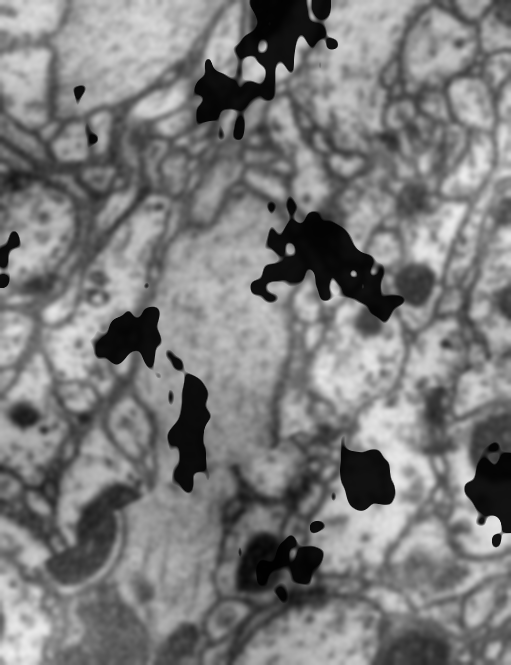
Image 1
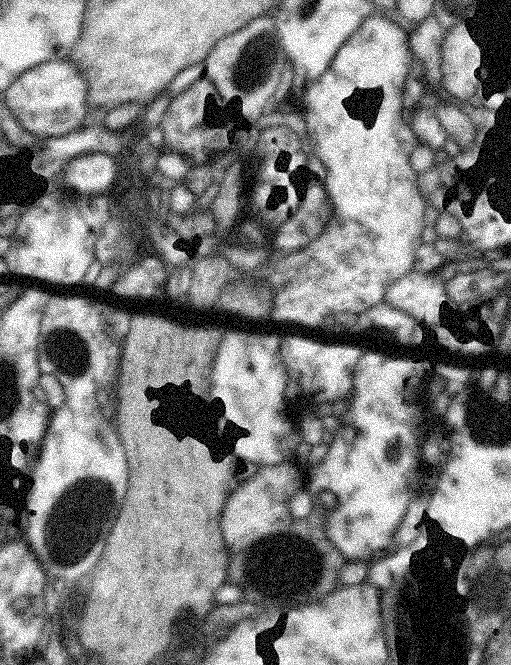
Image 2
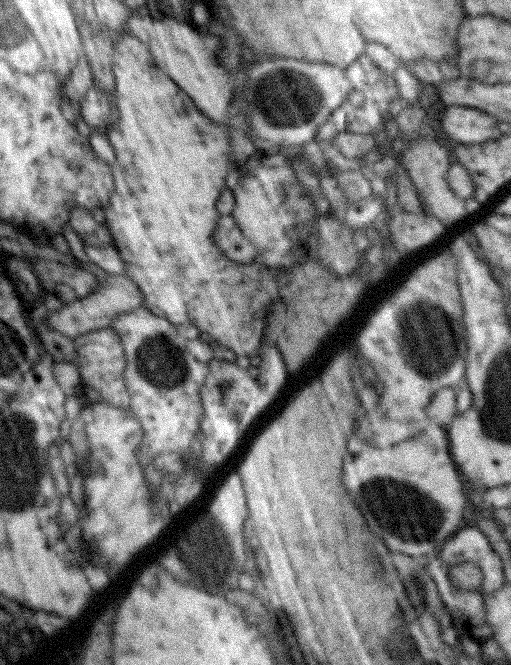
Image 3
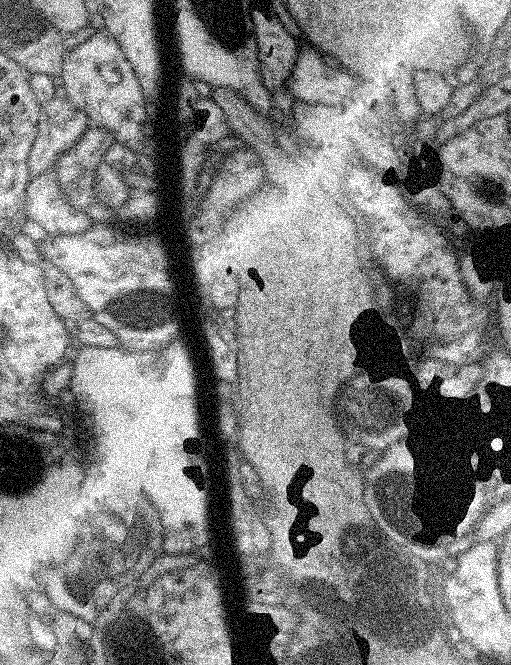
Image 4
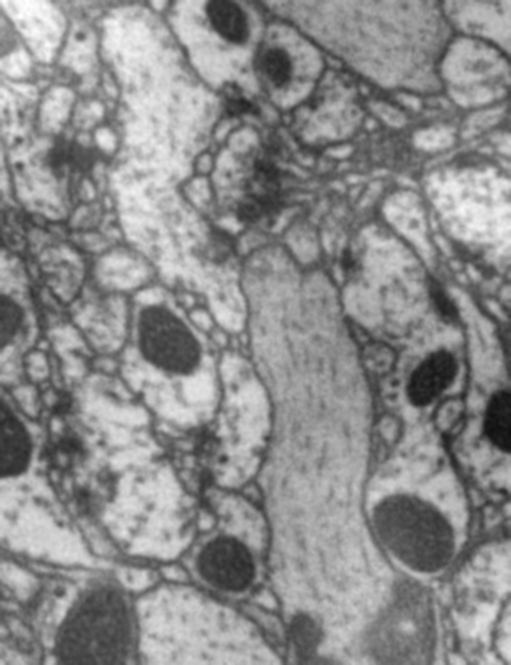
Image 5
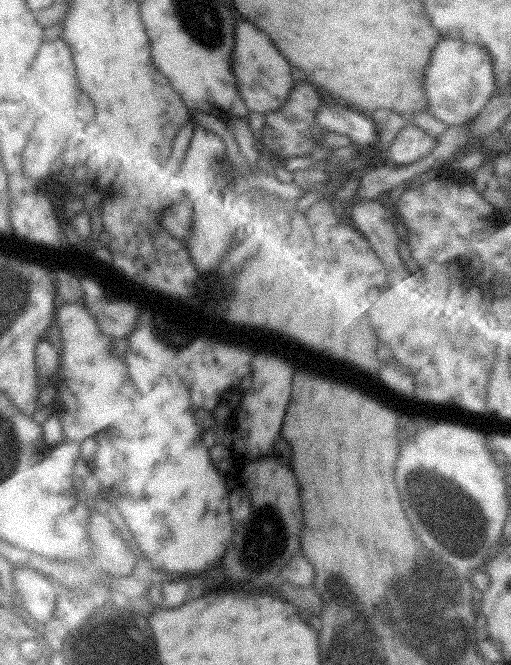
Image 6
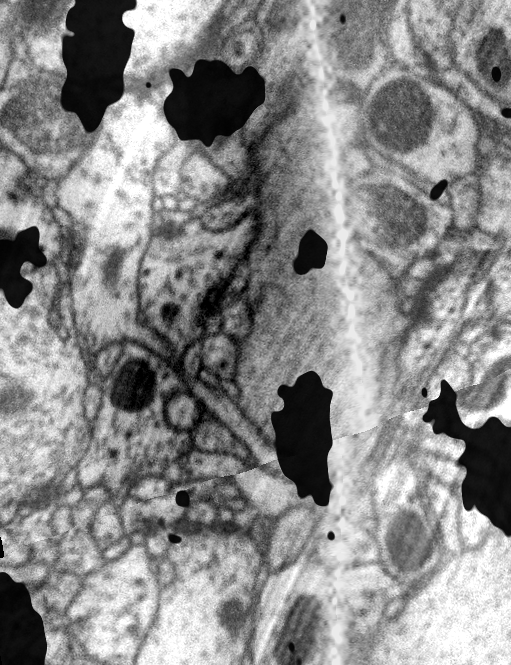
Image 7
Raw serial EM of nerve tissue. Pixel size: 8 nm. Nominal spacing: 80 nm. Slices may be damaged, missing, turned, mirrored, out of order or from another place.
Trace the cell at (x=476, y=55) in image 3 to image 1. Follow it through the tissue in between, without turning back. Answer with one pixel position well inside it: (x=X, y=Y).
(x=23, y=75)

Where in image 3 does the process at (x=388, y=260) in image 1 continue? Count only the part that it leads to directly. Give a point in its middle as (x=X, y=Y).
(x=120, y=293)

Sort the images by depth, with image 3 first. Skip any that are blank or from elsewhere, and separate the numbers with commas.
3, 2, 5, 6, 1, 4, 7

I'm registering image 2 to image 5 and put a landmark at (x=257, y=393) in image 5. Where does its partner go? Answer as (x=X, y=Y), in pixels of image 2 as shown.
(x=229, y=354)

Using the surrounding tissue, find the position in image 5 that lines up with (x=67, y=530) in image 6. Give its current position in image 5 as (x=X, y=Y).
(x=52, y=532)

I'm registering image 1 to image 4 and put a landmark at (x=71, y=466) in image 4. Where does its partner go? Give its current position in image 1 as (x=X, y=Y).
(x=447, y=449)

